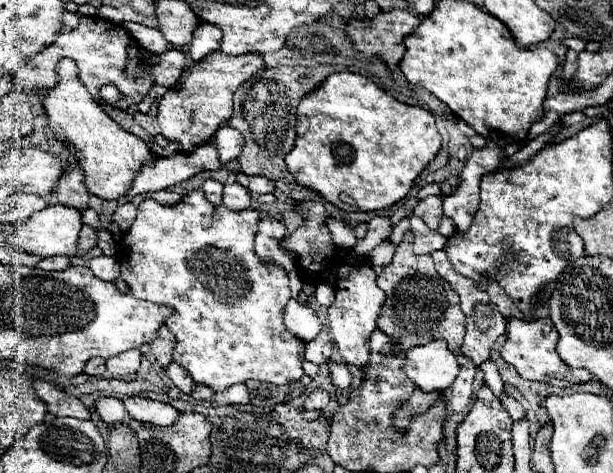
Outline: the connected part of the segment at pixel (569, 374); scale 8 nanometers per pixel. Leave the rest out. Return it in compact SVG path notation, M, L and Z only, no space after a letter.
M541 317L535 319L535 321L509 319L507 339L505 339L505 345L501 349L501 357L507 363L511 363L523 379L529 379L529 381L543 381L543 383L549 383L549 385L555 385L555 387L571 387L571 385L577 385L577 383L591 381L591 373L587 369L573 369L559 359L559 355L555 351L559 335L557 335L557 329L553 329L553 327L545 333L547 321L549 319L541 319Z

